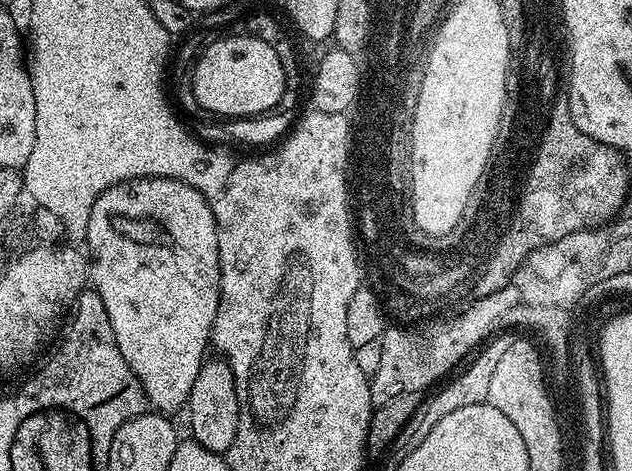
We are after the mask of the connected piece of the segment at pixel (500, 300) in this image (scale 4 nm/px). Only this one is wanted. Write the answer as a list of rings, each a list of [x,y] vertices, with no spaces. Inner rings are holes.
[[[506,285],[491,295],[471,301],[465,307],[467,310],[460,311],[455,318],[442,318],[439,322],[428,323],[427,326],[387,325],[376,346],[378,363],[374,366],[374,374],[372,370],[369,375],[372,404],[379,406],[403,392],[421,395],[435,384],[441,383],[455,368],[461,367],[499,329],[502,317],[518,306],[522,290],[515,286]]]

